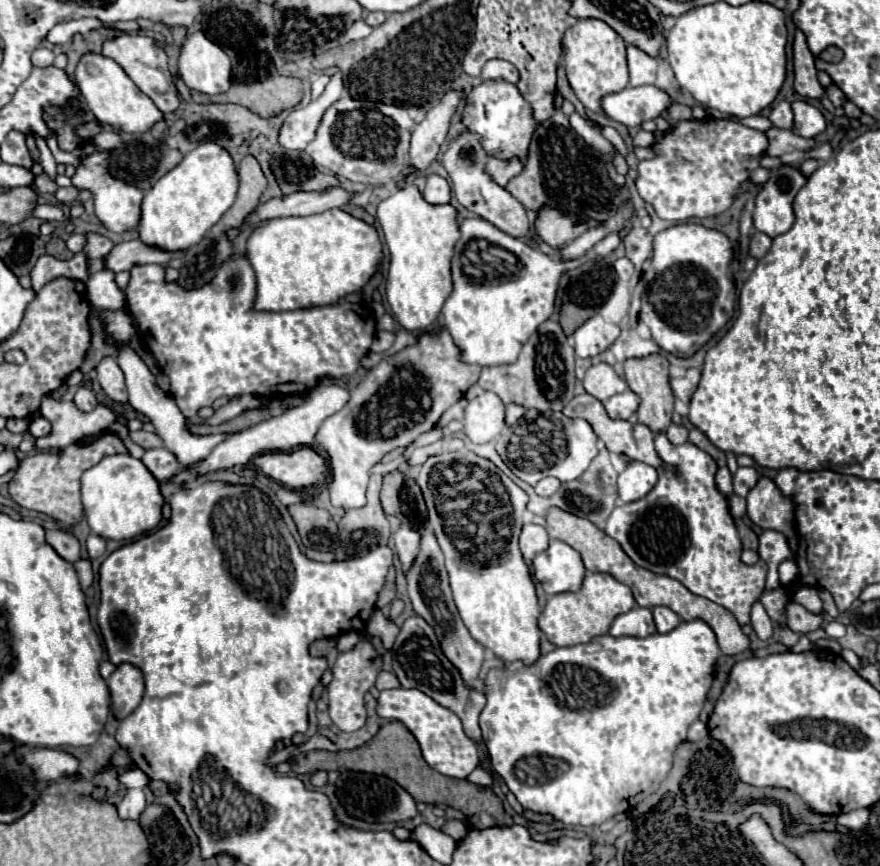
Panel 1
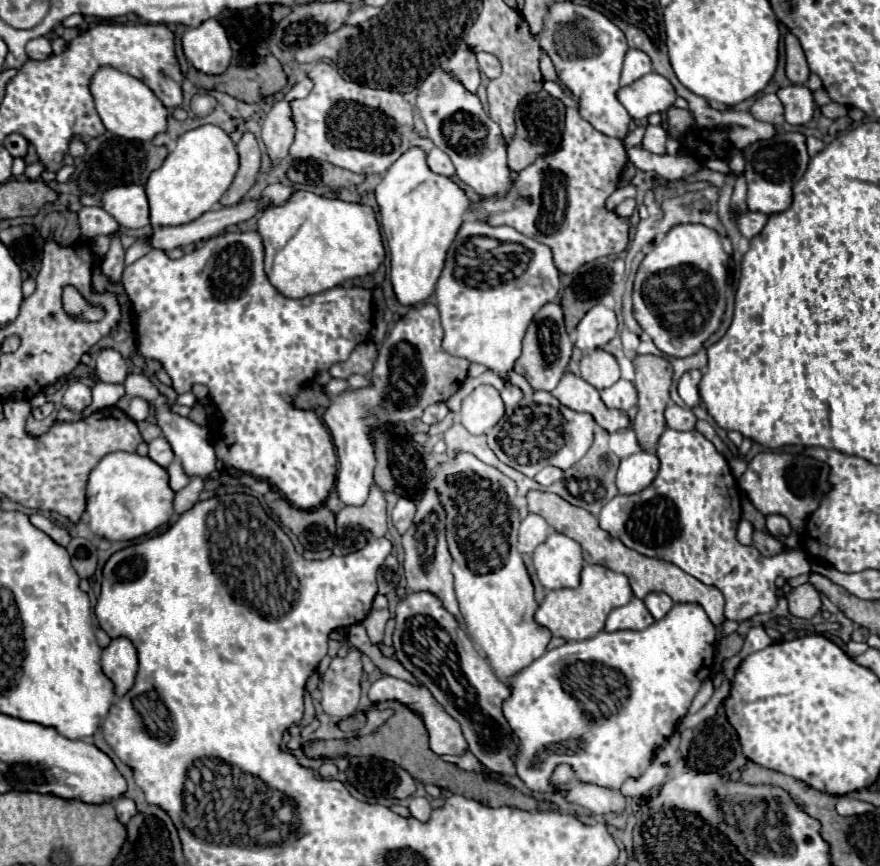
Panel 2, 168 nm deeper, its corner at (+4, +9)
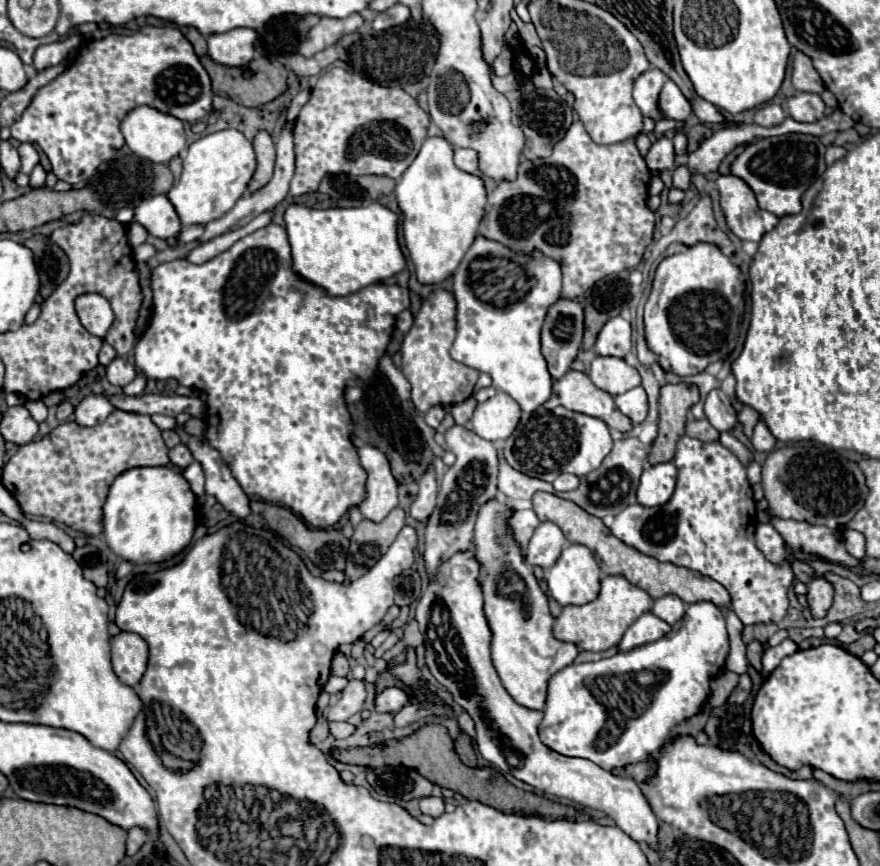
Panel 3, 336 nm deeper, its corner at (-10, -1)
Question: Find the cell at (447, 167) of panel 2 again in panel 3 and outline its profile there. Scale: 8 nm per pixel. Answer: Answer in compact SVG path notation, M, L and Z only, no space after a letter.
M456 148L454 162L460 170L466 170L470 174L480 174L478 170L478 152L472 148Z

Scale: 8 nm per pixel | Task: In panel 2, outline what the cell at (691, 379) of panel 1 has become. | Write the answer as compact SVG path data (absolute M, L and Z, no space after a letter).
M690 370L690 372L684 372L682 378L678 380L678 394L688 404L688 408L694 408L700 404L700 396L698 396L700 378L702 378L700 370Z

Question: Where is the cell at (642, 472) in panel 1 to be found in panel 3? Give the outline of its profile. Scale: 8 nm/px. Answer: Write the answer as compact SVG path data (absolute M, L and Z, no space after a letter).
M672 462L648 466L642 474L642 480L640 480L638 502L642 506L662 506L662 504L666 504L674 494L676 472L678 472L678 468Z

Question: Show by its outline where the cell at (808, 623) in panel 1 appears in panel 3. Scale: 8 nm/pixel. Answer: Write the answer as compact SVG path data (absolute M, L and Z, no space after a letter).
M824 576L814 578L814 580L808 584L808 594L806 594L806 598L808 598L808 604L810 604L810 608L812 608L814 618L826 616L826 610L828 610L830 604L832 604L832 596L834 596L834 588L832 588L832 584L830 584Z

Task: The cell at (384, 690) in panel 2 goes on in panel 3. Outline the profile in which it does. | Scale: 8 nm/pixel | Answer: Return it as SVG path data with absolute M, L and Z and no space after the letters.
M394 686L394 688L382 690L374 698L374 708L376 708L376 712L390 712L390 714L394 714L394 712L398 712L406 704L406 700L408 700L406 692Z

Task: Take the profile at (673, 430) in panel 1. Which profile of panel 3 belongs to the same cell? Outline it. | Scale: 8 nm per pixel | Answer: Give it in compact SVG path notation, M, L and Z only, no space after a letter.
M688 420L686 434L702 442L716 442L720 438L720 432L714 430L714 426L710 426L708 420Z

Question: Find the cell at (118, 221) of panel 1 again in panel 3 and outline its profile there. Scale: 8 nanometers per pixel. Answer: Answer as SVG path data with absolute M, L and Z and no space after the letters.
M160 194L144 200L134 214L134 220L142 224L152 236L164 238L164 240L174 240L178 238L182 224L180 218L172 206L172 202Z

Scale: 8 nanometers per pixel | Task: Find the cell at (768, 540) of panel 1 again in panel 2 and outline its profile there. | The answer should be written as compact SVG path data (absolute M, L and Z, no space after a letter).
M766 516L766 530L770 536L788 536L790 534L790 524L784 516Z

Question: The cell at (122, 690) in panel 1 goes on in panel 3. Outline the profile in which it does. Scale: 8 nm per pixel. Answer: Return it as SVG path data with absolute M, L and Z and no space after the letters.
M120 632L110 638L112 646L112 666L116 676L128 684L136 686L146 670L148 646L142 636L134 632Z

